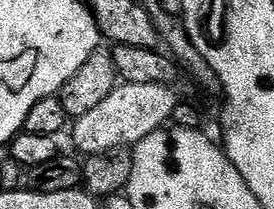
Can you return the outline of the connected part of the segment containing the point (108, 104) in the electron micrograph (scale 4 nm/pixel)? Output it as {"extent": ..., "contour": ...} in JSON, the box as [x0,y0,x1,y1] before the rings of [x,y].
{"extent":[73,82,179,156],"contour":[[[122,82],[101,102],[96,109],[91,109],[91,113],[83,113],[73,124],[73,143],[82,151],[82,156],[108,155],[110,151],[120,151],[122,149],[132,149],[137,146],[143,137],[151,133],[162,130],[172,120],[173,110],[177,107],[179,96],[173,92],[172,86],[163,85],[135,85],[134,83]]]}

